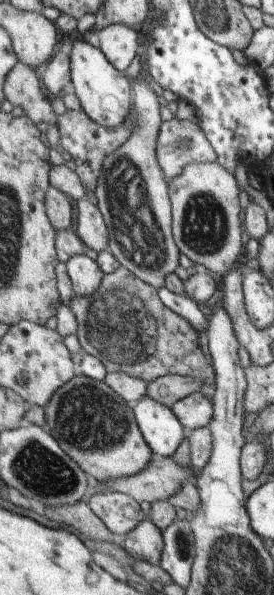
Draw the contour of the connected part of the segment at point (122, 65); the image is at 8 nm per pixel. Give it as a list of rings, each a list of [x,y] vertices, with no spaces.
[[[108,25],[98,32],[100,48],[118,70],[128,70],[132,60],[138,56],[140,40],[138,32],[128,25]]]

